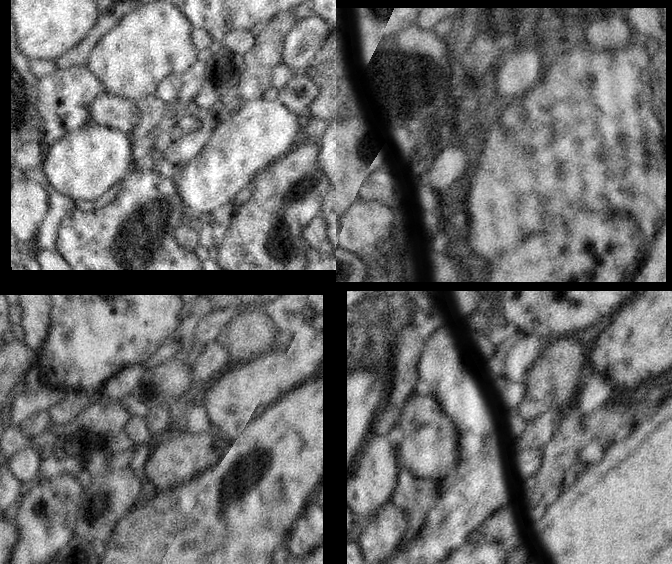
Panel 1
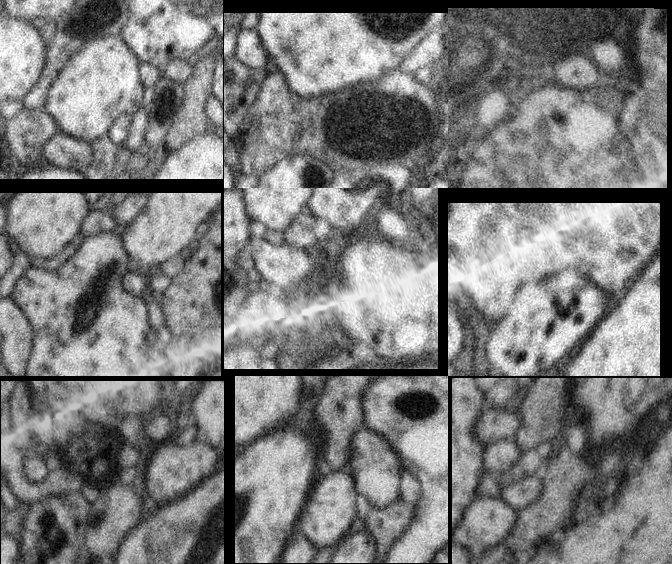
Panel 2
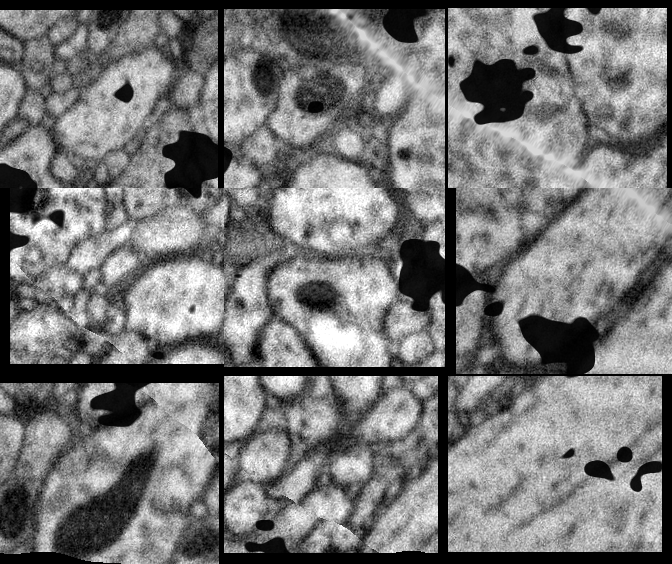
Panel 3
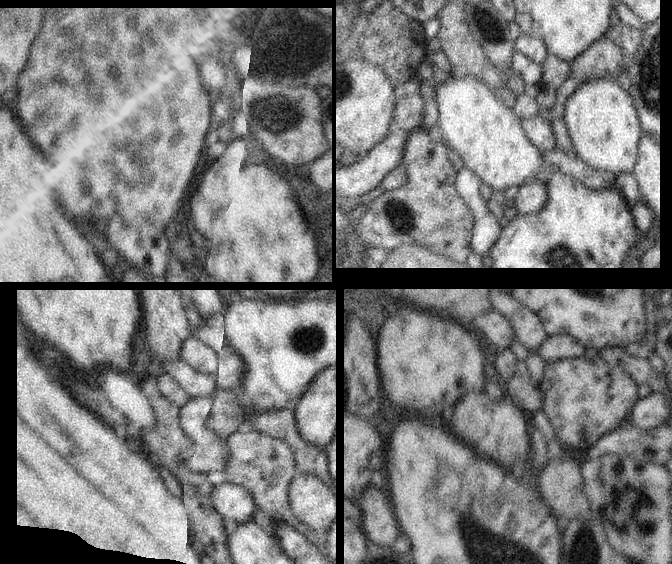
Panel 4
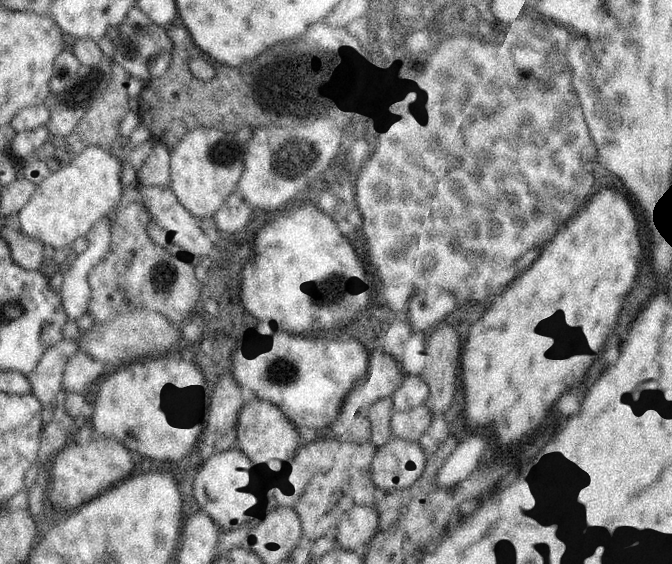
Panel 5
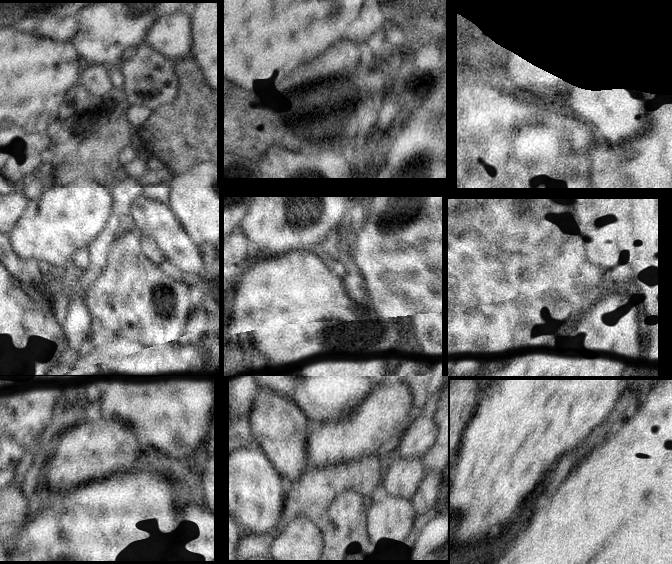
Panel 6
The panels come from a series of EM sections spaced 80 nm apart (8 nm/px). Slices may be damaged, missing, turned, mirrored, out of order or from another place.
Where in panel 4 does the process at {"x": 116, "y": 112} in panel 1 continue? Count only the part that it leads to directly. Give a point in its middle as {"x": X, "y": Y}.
{"x": 604, "y": 59}

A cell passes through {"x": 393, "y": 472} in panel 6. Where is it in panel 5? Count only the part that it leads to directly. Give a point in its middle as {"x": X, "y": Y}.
{"x": 410, "y": 426}

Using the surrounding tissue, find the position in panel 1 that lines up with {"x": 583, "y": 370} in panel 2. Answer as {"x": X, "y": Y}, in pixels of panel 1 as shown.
{"x": 604, "y": 341}

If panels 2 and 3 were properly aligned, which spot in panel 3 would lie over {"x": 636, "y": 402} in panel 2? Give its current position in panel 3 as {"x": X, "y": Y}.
{"x": 566, "y": 315}

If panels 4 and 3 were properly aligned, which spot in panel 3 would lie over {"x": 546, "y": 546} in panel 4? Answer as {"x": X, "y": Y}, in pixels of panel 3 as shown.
{"x": 47, "y": 513}

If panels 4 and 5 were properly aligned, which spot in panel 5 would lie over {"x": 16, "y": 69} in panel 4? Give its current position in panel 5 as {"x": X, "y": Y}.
{"x": 597, "y": 140}

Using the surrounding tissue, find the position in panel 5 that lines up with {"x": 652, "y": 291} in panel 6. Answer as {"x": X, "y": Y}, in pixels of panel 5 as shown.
{"x": 637, "y": 197}

